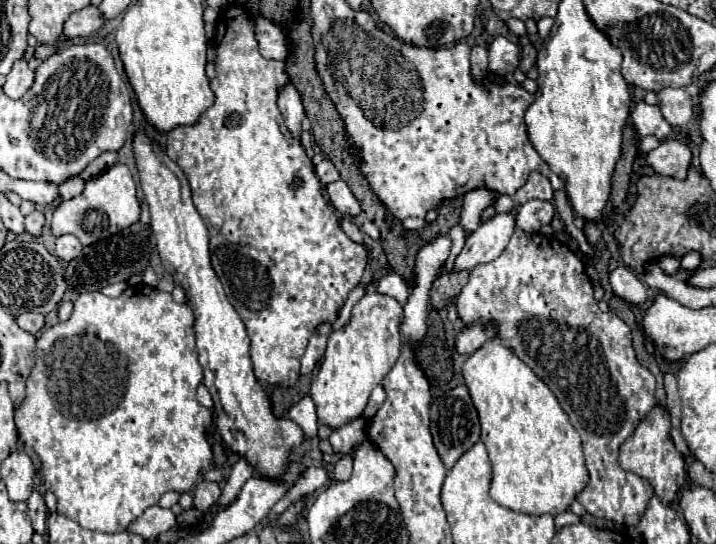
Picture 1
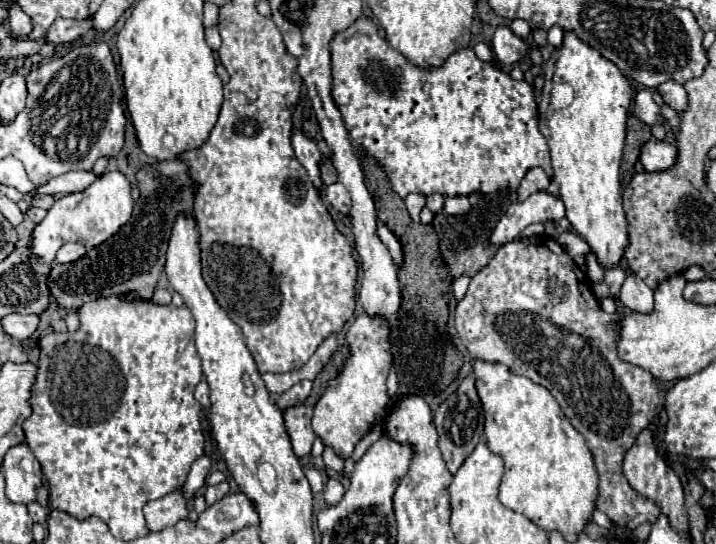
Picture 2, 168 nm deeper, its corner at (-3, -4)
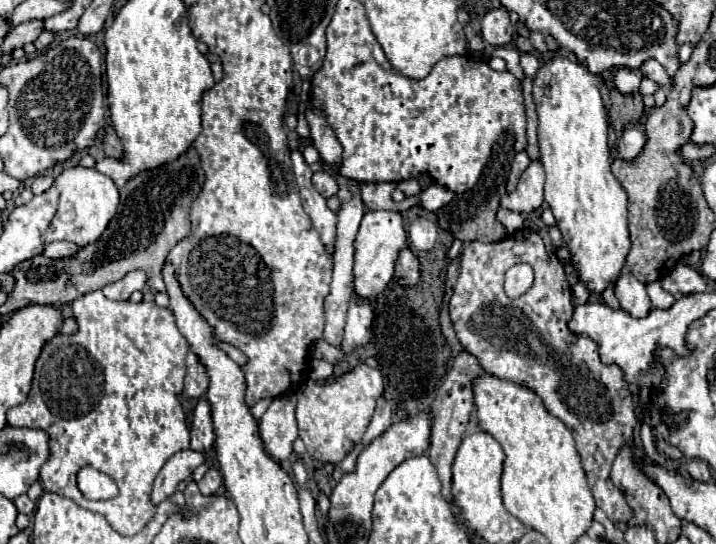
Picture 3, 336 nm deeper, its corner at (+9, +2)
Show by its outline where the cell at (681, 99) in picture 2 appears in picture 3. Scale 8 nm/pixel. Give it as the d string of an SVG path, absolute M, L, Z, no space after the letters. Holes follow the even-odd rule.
M644 61L644 65L640 65L640 71L644 77L648 77L660 85L668 85L668 75L658 61Z

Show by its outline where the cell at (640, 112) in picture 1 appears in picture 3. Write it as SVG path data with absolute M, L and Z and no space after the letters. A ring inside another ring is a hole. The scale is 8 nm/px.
M618 69L614 75L614 85L620 93L634 93L640 87L642 73L638 69Z

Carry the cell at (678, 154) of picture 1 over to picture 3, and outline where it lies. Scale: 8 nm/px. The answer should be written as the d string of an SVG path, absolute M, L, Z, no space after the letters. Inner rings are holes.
M634 127L624 129L622 137L618 139L618 157L628 161L638 157L638 153L644 149L644 143L646 143L646 135L640 129Z

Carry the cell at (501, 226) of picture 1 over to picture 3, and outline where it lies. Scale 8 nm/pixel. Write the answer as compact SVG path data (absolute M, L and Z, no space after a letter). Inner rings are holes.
M530 161L528 169L520 175L518 187L514 193L502 197L502 207L522 213L522 211L534 211L544 201L544 169L540 161Z

